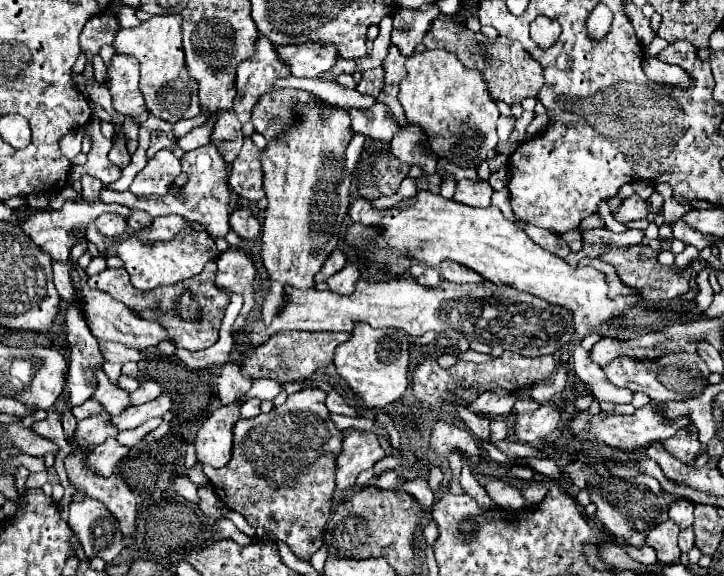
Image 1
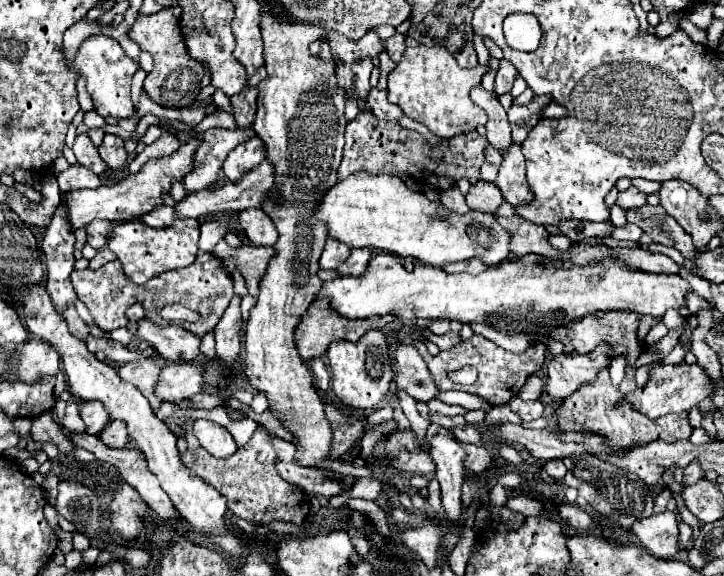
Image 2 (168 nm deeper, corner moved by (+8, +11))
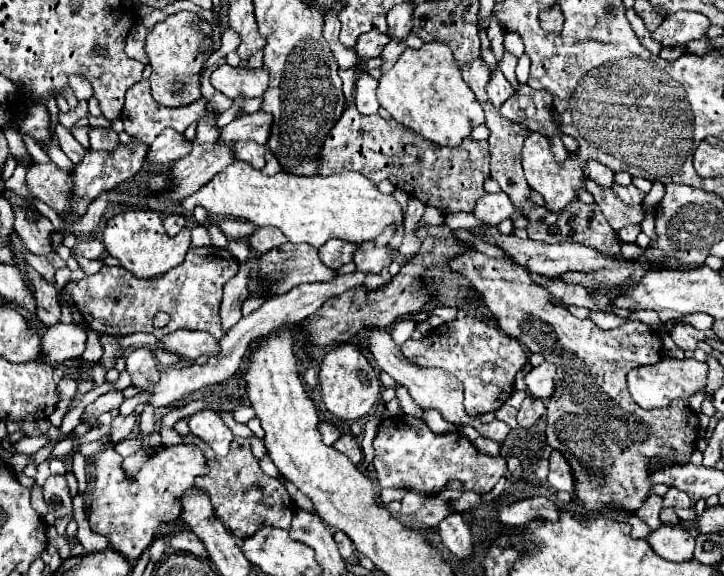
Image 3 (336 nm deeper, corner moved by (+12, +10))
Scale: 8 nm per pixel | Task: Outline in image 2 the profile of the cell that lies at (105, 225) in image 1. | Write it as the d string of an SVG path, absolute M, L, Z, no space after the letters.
M94 220L92 224L86 226L88 244L94 246L96 250L100 250L106 244L106 240L108 240L110 230L112 230L112 222L108 222L108 220Z

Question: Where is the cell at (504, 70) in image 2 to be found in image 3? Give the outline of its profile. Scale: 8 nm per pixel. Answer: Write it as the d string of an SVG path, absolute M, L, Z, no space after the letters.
M496 69L492 73L492 79L490 79L490 85L486 87L486 91L488 91L488 97L494 103L494 107L500 107L506 99L510 99L514 95L514 87L506 81L506 77L502 75L500 69Z

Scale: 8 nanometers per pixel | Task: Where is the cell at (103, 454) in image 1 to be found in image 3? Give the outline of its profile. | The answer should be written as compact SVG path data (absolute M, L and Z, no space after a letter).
M132 413L132 415L118 415L118 417L114 417L114 421L112 421L112 443L118 443L118 441L124 441L124 439L128 439L130 435L132 435L132 431L134 431L134 425L136 425L136 413Z

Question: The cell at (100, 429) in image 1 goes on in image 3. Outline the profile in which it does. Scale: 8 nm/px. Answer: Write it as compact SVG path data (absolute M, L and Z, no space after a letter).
M108 391L104 395L100 395L92 405L86 407L86 415L90 417L100 417L102 413L106 411L112 411L112 409L118 409L124 401L124 395L122 391Z

